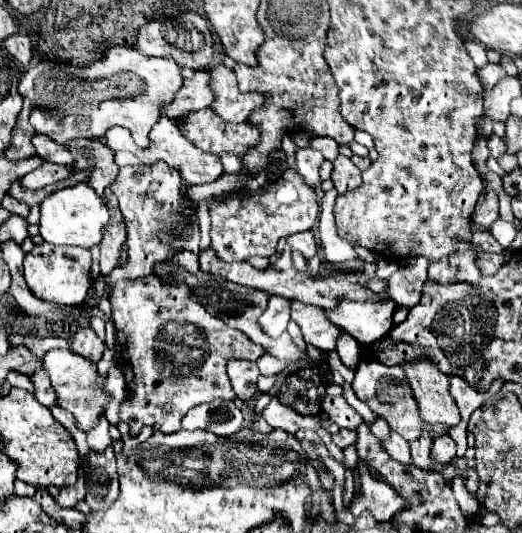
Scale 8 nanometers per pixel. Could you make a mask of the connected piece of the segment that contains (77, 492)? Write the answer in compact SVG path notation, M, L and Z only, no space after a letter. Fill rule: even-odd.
M78 477L76 485L72 485L72 487L62 487L62 489L54 489L54 487L50 487L48 493L52 495L52 499L54 499L58 505L62 505L62 507L70 507L70 505L78 503L80 499L84 499L84 493L86 493L84 483L86 483L84 477Z

